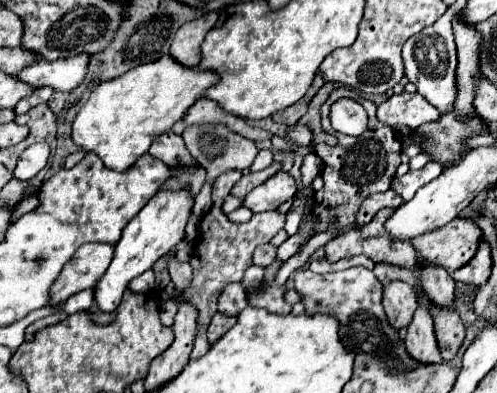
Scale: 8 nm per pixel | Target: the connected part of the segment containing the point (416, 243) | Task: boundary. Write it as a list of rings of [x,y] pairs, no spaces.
[[[455,218],[443,228],[413,238],[411,244],[427,262],[441,266],[453,274],[475,256],[479,238],[481,230],[473,220]]]

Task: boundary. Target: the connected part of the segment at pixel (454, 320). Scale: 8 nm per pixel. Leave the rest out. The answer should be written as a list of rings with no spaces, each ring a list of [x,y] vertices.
[[[429,306],[429,310],[433,312],[431,316],[435,320],[435,334],[437,334],[437,342],[439,342],[443,360],[449,362],[465,340],[465,326],[463,326],[457,310],[453,310],[453,308],[441,310],[435,306]]]

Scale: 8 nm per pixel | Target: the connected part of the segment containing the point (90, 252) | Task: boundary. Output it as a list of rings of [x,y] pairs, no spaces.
[[[83,244],[65,264],[51,288],[51,304],[65,302],[71,294],[93,288],[113,260],[113,244]]]

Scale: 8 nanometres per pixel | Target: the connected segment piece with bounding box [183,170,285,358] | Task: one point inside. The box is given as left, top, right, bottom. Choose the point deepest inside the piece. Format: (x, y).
(225, 250)

